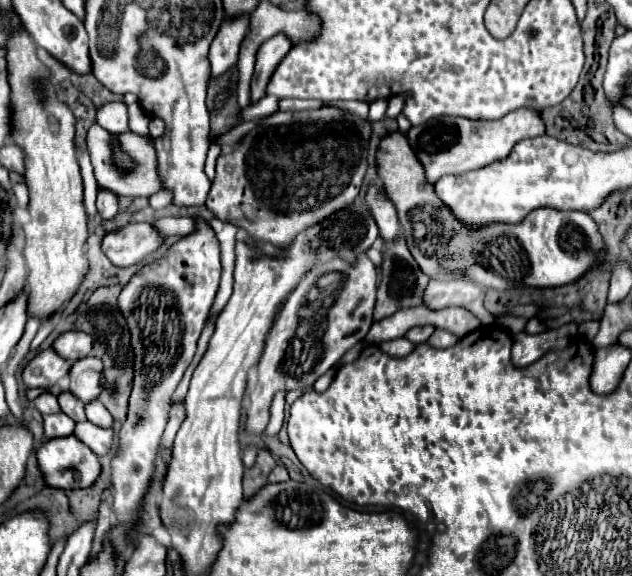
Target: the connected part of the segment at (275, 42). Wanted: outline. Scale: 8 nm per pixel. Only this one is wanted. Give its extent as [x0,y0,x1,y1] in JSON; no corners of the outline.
[252,32,292,102]

